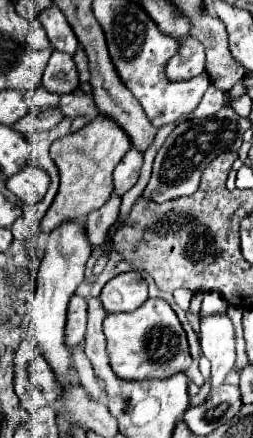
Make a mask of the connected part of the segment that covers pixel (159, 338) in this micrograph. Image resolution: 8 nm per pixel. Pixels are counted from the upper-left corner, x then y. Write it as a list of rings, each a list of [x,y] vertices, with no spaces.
[[[147,299],[131,313],[107,313],[103,319],[103,333],[107,337],[111,369],[121,379],[167,379],[191,365],[185,331],[175,311],[163,299]]]

